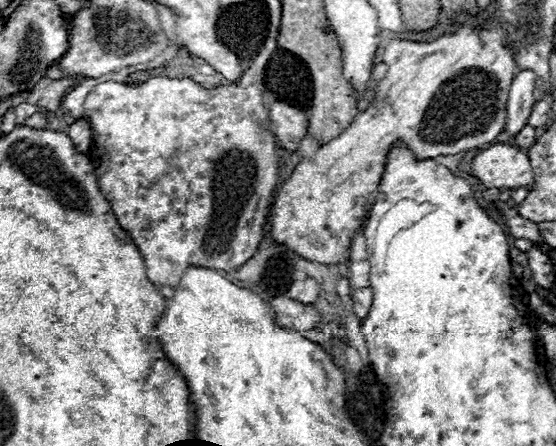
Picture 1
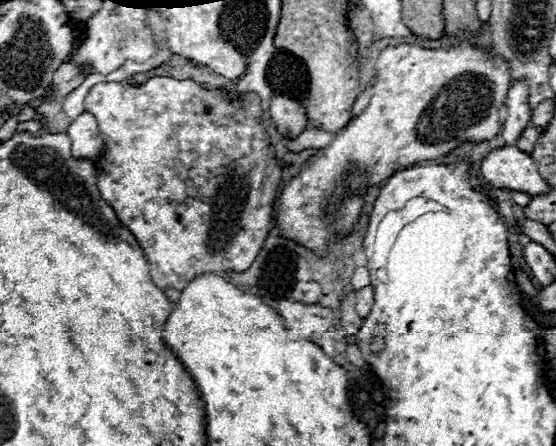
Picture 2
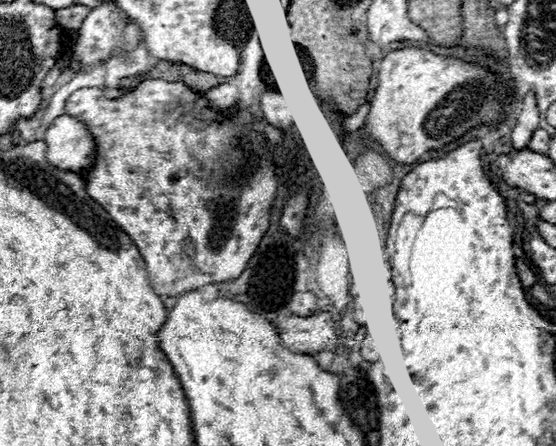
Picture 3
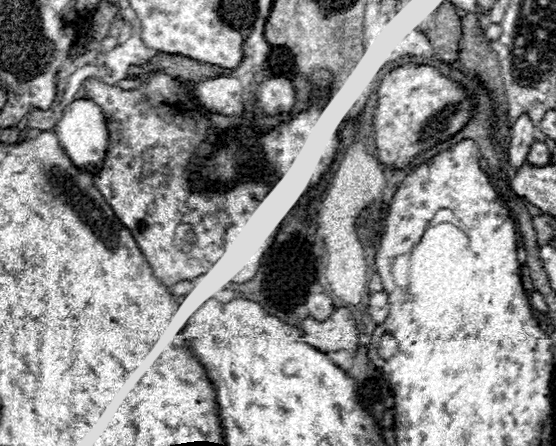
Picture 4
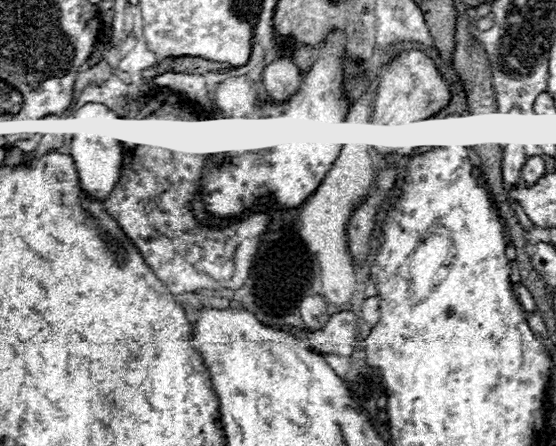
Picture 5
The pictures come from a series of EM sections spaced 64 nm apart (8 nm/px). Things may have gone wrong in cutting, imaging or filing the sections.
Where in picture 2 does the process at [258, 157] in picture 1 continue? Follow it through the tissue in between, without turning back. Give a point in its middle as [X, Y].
[191, 172]

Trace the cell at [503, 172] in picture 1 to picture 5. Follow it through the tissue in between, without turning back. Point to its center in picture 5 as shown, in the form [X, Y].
[552, 203]

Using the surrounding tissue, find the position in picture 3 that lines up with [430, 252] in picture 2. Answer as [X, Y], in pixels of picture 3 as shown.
[443, 249]

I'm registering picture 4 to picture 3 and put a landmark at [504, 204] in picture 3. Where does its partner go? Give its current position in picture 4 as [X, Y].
[507, 213]

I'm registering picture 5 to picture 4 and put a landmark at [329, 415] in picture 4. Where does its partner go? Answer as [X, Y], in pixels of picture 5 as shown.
[322, 414]

